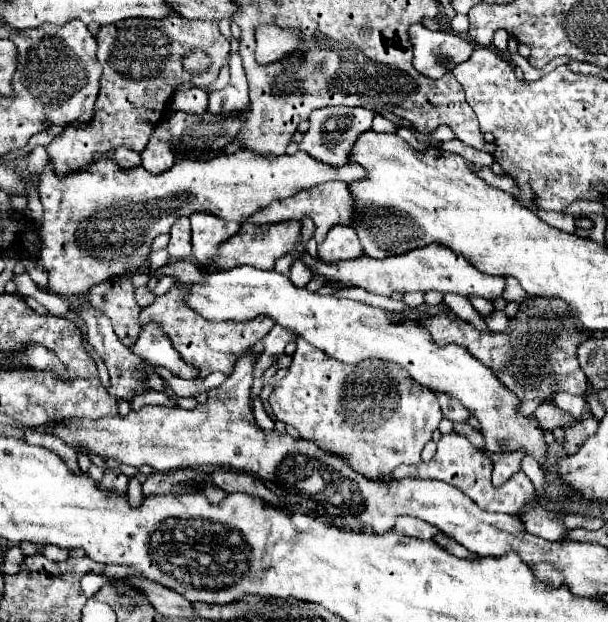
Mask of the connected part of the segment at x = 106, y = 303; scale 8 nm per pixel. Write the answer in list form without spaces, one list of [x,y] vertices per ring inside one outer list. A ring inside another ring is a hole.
[[[127,276],[105,280],[93,286],[87,294],[91,306],[107,314],[113,322],[117,338],[125,346],[133,346],[139,336],[139,312],[141,308],[135,302],[133,286]]]

